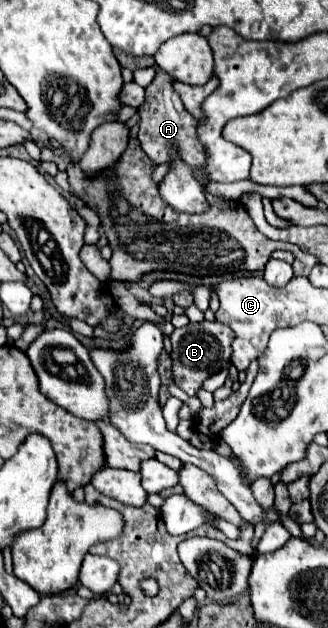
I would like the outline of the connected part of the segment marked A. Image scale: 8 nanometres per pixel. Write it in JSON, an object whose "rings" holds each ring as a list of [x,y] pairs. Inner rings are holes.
{"rings":[[[158,68],[152,84],[146,86],[146,100],[138,108],[140,110],[140,130],[138,130],[140,146],[148,154],[148,158],[156,164],[170,162],[168,158],[172,156],[172,152],[176,152],[188,166],[204,168],[206,166],[206,150],[204,150],[204,144],[200,144],[198,134],[196,134],[198,122],[194,120],[194,116],[188,114],[188,110],[184,108],[178,92],[174,90],[172,84],[174,84],[174,78],[168,76],[168,72]]]}

